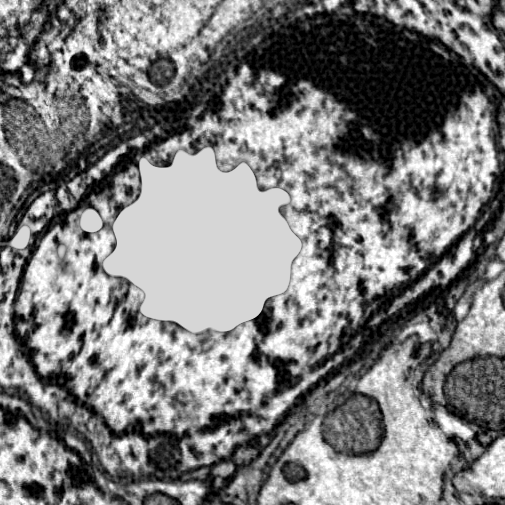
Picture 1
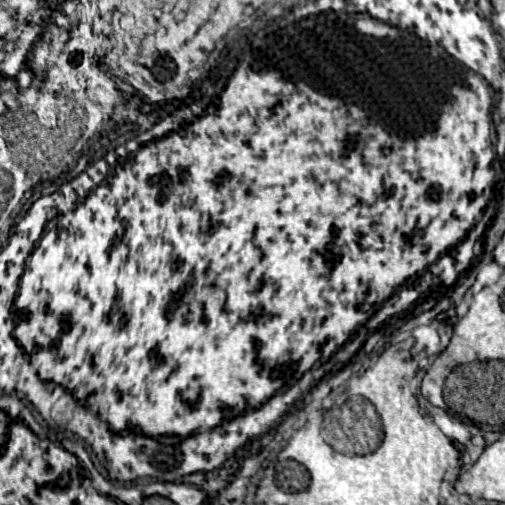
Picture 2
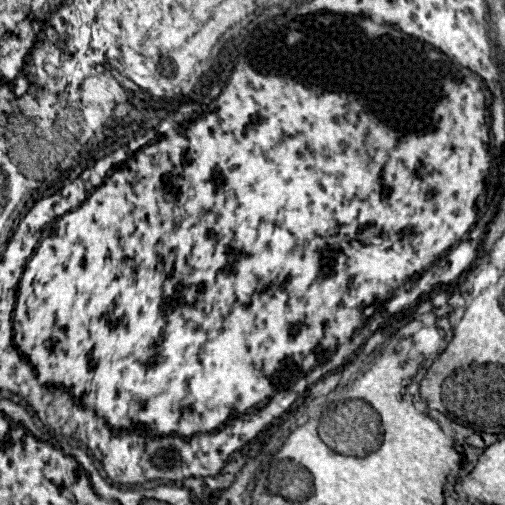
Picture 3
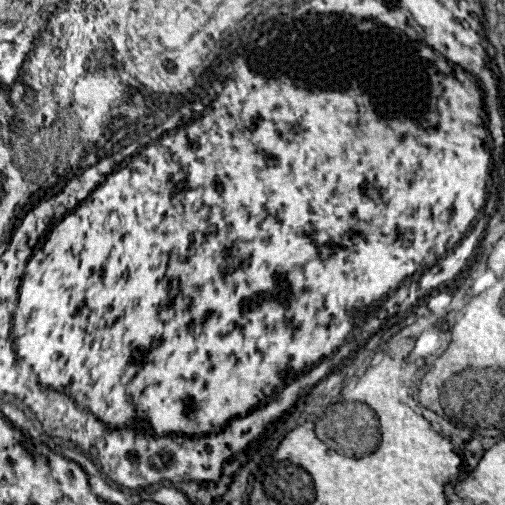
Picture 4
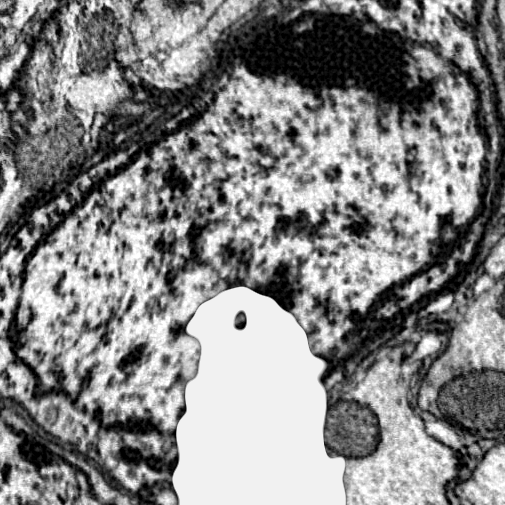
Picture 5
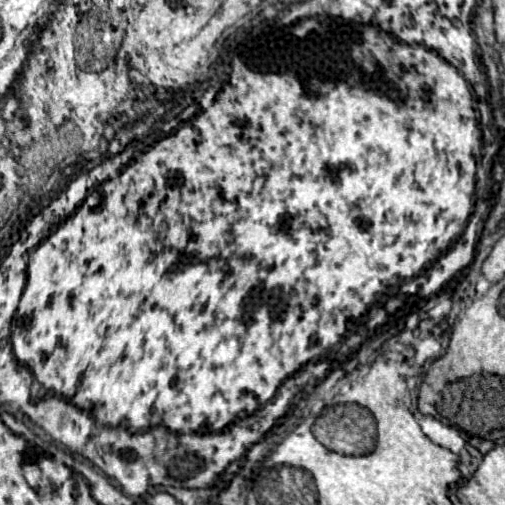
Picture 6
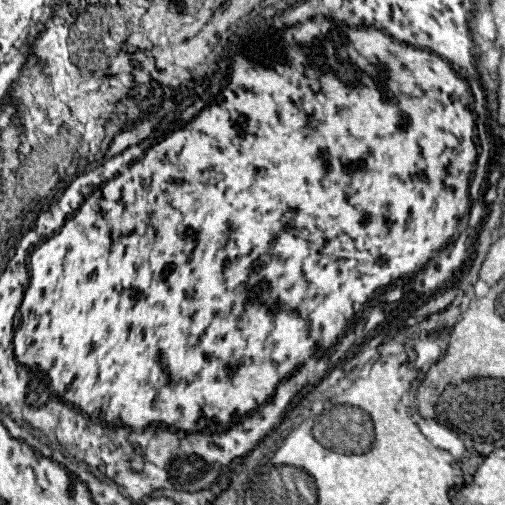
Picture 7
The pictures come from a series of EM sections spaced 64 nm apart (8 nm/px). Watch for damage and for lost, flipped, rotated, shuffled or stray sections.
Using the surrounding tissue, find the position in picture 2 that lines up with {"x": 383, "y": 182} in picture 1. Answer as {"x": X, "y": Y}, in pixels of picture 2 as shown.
{"x": 383, "y": 182}

